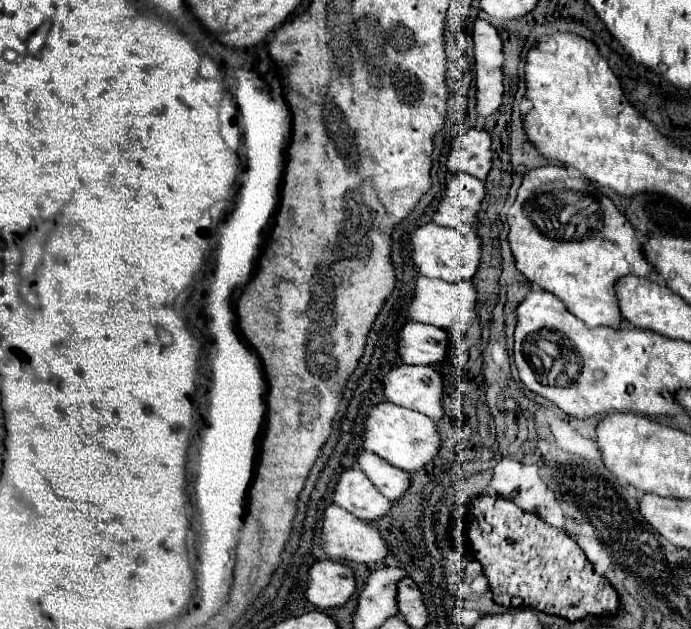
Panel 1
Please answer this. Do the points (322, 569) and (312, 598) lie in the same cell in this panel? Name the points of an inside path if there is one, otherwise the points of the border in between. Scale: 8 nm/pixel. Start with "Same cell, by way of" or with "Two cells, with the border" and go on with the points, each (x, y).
Same cell, by way of (315, 589)

